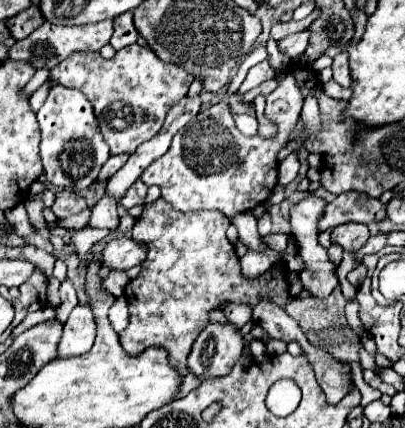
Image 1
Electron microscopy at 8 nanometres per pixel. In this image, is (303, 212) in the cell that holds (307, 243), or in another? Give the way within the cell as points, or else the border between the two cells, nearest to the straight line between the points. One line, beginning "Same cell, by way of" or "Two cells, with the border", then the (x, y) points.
Same cell, by way of (312, 217)

